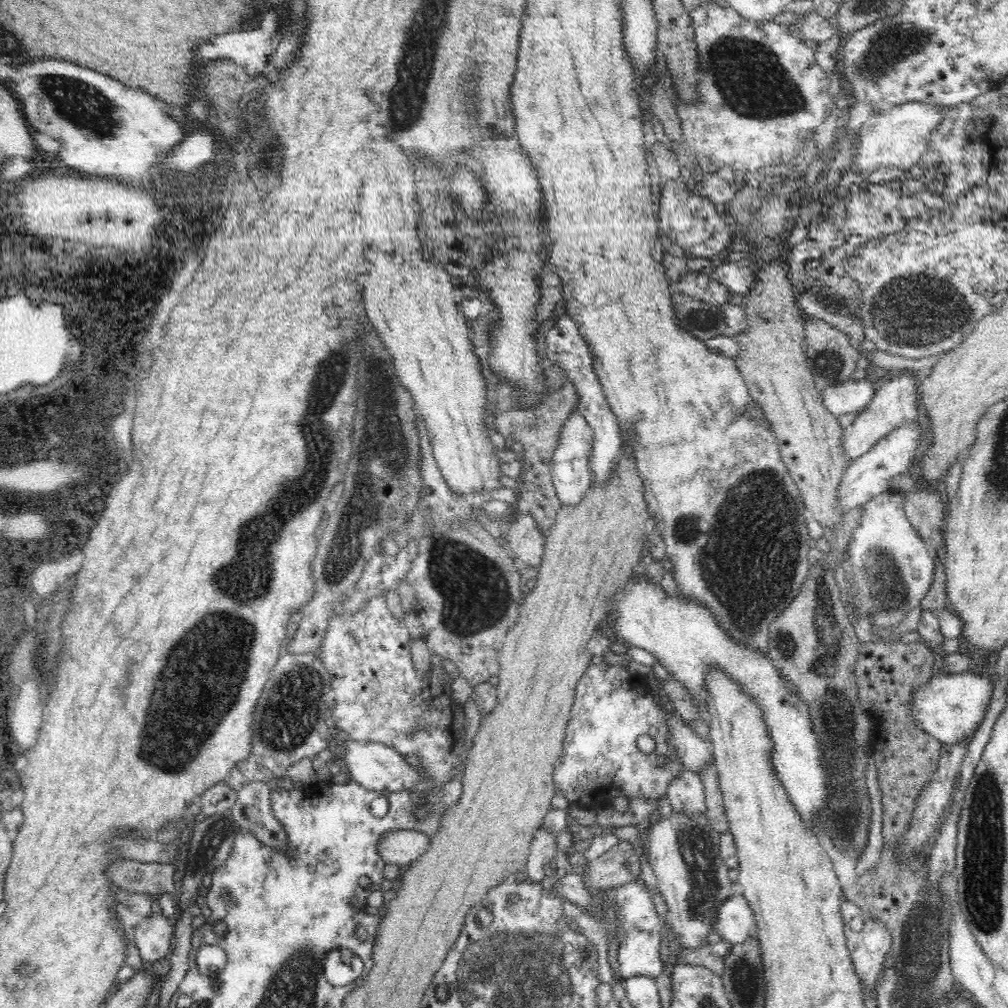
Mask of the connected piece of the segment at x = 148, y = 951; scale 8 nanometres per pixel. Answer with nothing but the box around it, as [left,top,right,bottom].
[133,912,174,968]

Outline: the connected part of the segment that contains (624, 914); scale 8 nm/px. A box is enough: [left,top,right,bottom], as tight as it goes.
[603,880,669,979]

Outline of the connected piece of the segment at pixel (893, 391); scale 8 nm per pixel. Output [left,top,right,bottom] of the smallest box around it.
[842,369,930,464]

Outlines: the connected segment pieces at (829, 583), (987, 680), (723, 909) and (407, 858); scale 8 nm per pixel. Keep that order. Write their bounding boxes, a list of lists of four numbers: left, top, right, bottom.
[[768,566,873,859],[912,672,992,744],[712,895,758,944],[376,830,431,868]]

